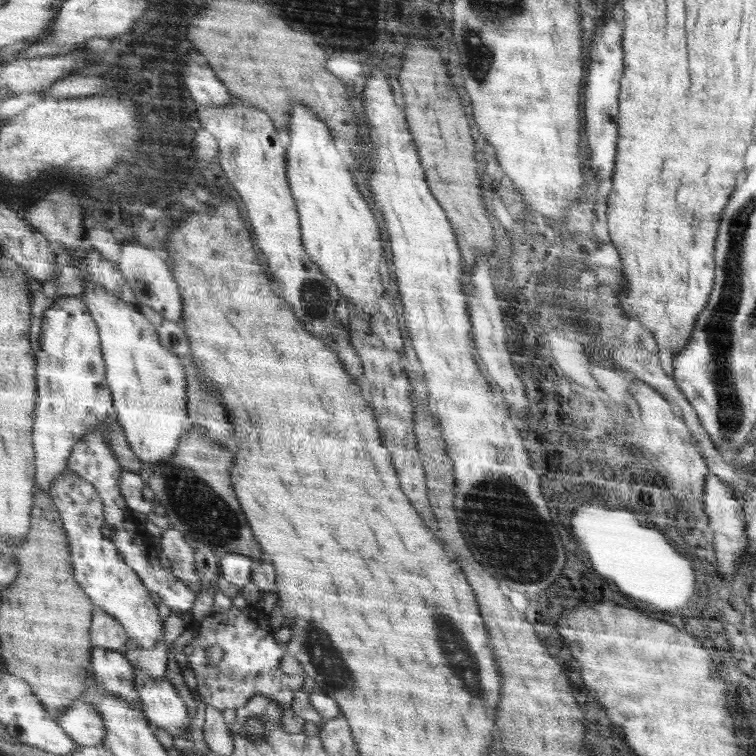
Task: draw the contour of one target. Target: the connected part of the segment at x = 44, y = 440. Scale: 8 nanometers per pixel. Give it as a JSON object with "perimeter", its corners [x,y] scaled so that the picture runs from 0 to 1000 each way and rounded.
{"perimeter":[[[82,392],[73,397],[58,415],[58,430],[53,443],[53,466],[48,471],[52,481],[52,541],[48,542],[46,595],[49,599],[49,646],[66,653],[71,638],[91,619],[91,608],[104,589],[124,567],[142,558],[146,542],[152,541],[152,522],[143,504],[142,475],[138,470],[131,429],[120,414],[112,396]]]}

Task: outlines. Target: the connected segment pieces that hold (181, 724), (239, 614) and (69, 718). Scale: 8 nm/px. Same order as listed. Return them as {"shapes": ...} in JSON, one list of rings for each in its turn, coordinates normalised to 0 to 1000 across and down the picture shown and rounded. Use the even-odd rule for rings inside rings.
{"shapes":[[[[180,889],[180,911],[190,927],[190,942],[201,958],[229,974],[238,974],[251,963],[251,944],[233,907],[214,896]]],[[[310,800],[296,810],[283,810],[270,820],[263,821],[261,841],[249,851],[239,865],[241,874],[247,881],[247,890],[254,899],[255,911],[265,917],[270,931],[288,937],[291,942],[302,937],[317,938],[327,927],[339,919],[360,926],[365,939],[369,963],[389,971],[402,966],[403,952],[392,947],[386,939],[390,917],[399,910],[399,894],[384,894],[370,889],[373,868],[378,865],[378,852],[368,852],[362,847],[362,836],[352,825],[352,812],[339,810],[339,804],[327,802],[317,807]],[[263,844],[272,849],[283,849],[296,860],[294,872],[280,881],[272,876],[270,860],[262,852]]],[[[118,917],[90,934],[85,944],[74,952],[95,972],[95,978],[108,987],[135,985],[143,974],[140,951],[135,940],[119,927]]]]}

